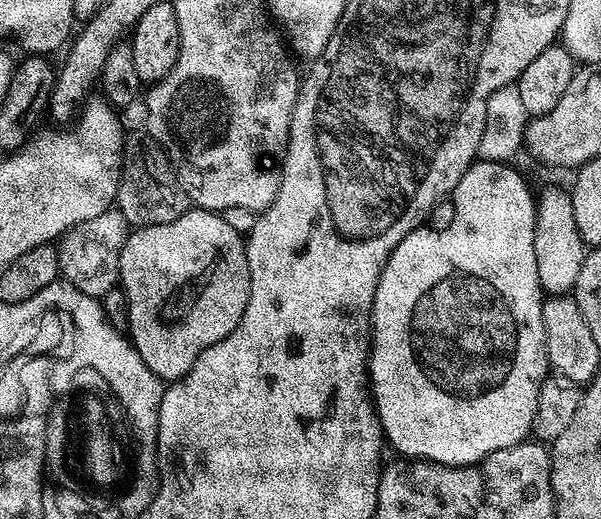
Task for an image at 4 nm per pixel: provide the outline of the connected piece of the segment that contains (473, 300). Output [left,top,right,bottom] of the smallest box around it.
[368,161,548,467]

